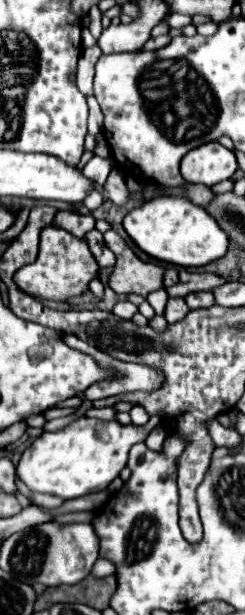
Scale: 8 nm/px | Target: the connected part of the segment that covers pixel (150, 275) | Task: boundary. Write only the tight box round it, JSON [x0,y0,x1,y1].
[104,231,164,297]

